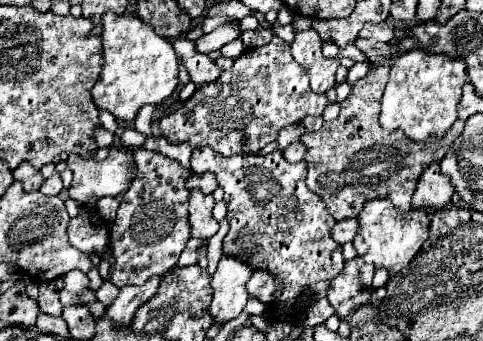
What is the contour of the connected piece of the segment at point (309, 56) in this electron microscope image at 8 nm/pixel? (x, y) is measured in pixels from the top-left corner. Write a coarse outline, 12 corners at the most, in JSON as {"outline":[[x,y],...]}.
{"outline":[[312,28],[296,30],[294,60],[308,72],[314,92],[334,88],[338,58],[322,54]]}

